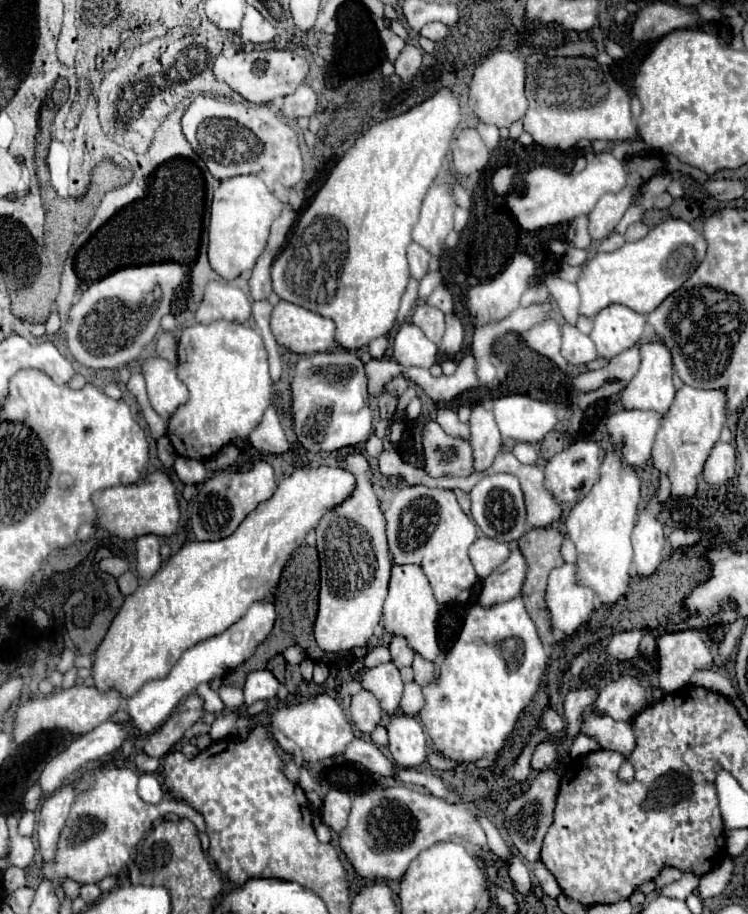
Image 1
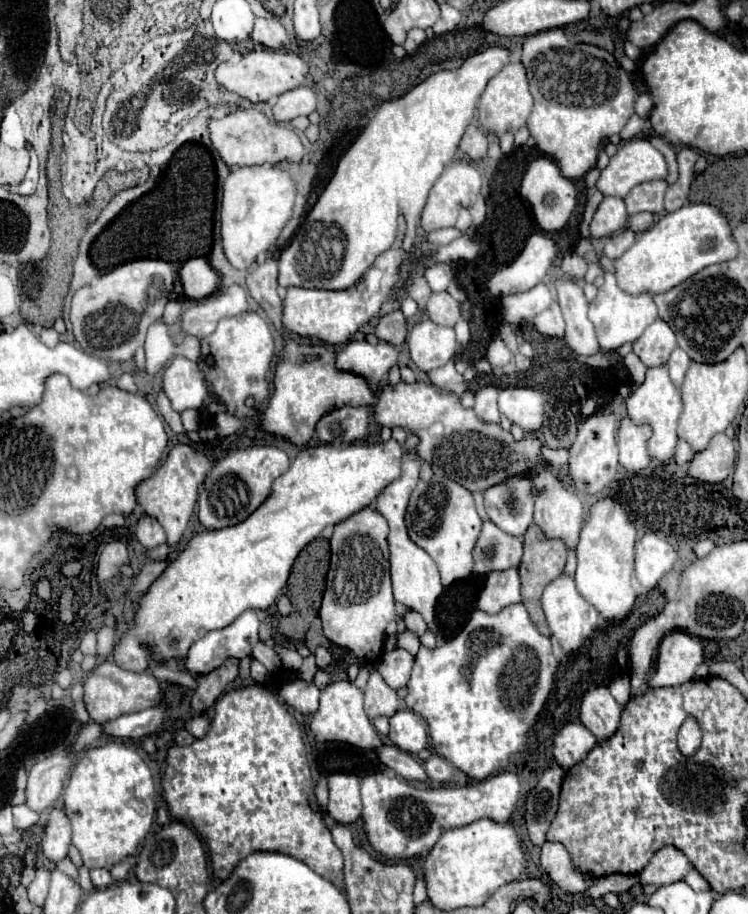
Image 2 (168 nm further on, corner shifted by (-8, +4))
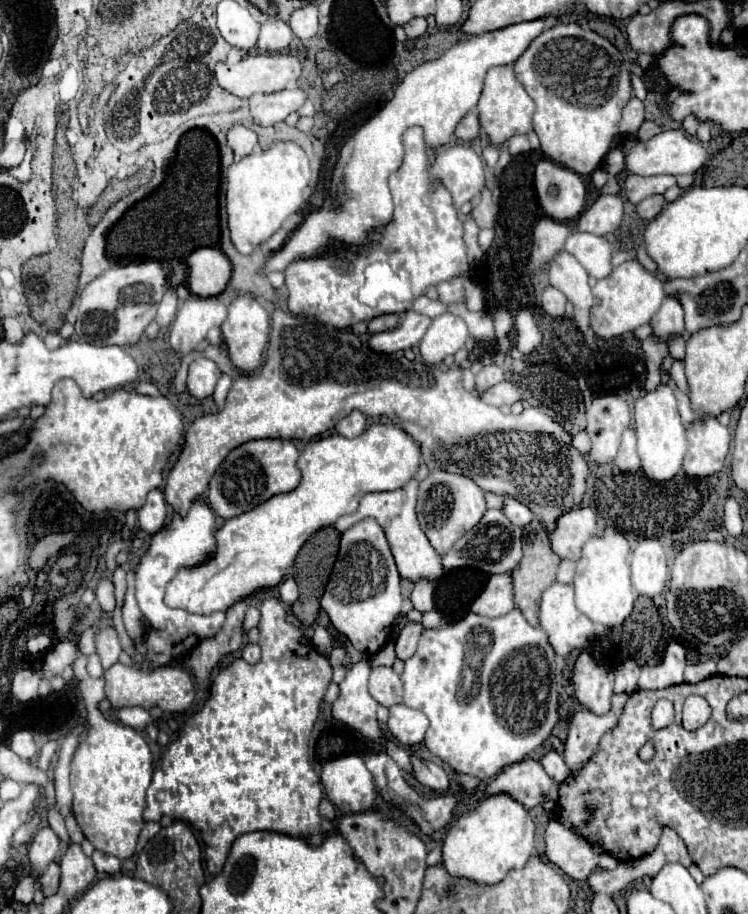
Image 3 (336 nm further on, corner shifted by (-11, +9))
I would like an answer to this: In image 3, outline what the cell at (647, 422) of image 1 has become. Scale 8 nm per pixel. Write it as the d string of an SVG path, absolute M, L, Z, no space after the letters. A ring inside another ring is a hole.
M632 428L624 432L622 444L618 448L618 454L614 458L614 464L620 468L620 472L636 472L640 470L640 458L636 452L636 434Z

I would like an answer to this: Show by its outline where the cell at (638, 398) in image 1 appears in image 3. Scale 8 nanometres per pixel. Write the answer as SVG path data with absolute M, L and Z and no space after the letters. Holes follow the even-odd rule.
M660 384L654 392L646 392L634 404L634 430L638 436L638 456L642 460L642 472L648 480L666 482L672 480L680 468L688 448L686 430L680 420L674 392L668 384Z

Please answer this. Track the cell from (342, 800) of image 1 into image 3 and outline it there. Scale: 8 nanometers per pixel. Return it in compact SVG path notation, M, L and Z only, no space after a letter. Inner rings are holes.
M348 754L326 762L320 780L330 802L344 812L364 812L378 796L374 776L364 766L360 754Z

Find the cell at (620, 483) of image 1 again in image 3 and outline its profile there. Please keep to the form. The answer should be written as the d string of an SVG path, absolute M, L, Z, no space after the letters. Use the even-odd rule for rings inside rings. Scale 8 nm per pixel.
M606 524L604 532L588 540L588 544L584 546L582 558L576 564L576 578L574 578L576 608L580 608L580 612L586 614L594 624L602 624L606 628L620 626L630 616L632 604L642 596L632 588L632 570L630 570L632 552L642 540L648 538L624 536L612 524Z

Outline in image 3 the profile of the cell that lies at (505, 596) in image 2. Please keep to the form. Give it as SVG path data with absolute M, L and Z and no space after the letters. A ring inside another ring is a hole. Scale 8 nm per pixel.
M498 574L490 576L484 592L472 604L472 612L486 618L498 618L508 614L514 606L516 604L512 600L512 578L510 574Z

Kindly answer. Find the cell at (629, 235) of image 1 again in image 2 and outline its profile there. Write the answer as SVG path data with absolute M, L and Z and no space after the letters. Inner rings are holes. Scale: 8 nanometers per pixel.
M637 213L637 215L629 217L629 227L637 235L643 233L643 231L647 231L653 223L655 223L655 215L651 215L651 213Z

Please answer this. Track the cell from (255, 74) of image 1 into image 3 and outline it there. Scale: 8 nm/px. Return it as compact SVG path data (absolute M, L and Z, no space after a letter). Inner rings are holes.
M278 52L246 56L236 64L218 62L216 70L214 70L214 76L216 76L216 82L220 84L220 88L224 88L226 92L240 96L240 98L250 98L252 94L272 94L272 92L280 92L284 88L296 86L296 80L300 78L300 74L302 74L300 62L290 54L278 54Z

